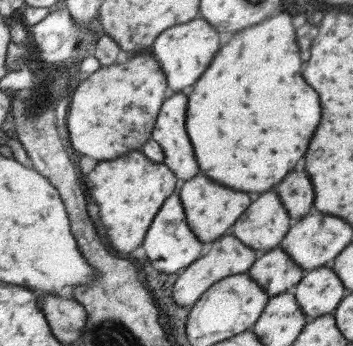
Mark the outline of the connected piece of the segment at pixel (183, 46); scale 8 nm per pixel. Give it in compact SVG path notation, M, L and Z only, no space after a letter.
M201 17L187 21L183 25L175 25L171 29L165 29L151 43L151 53L167 79L167 87L171 91L181 91L183 87L193 85L199 79L199 75L205 71L209 61L213 59L215 51L219 49L219 43L223 43L223 39L224 37Z

